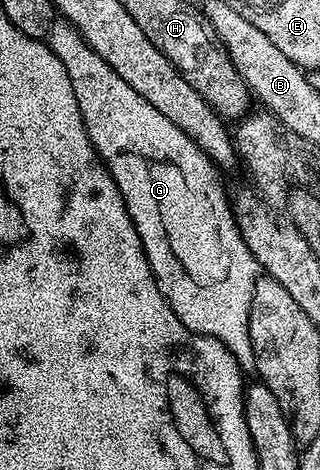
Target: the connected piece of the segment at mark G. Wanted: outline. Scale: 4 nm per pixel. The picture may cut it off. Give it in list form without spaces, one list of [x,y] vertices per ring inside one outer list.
[[[63,18],[54,19],[47,37],[47,47],[52,50],[55,58],[59,58],[61,71],[67,74],[70,93],[77,99],[77,115],[85,124],[89,140],[96,148],[98,156],[105,161],[106,168],[115,178],[115,182],[119,186],[119,194],[123,194],[127,214],[143,242],[143,250],[147,254],[147,262],[153,271],[153,277],[156,278],[171,310],[175,310],[179,322],[183,322],[183,326],[187,326],[187,330],[223,342],[227,346],[227,350],[231,350],[231,354],[243,370],[252,369],[254,363],[253,347],[249,337],[249,303],[255,294],[255,282],[259,279],[259,265],[257,259],[251,254],[251,250],[247,250],[247,242],[243,240],[241,229],[237,226],[235,208],[229,205],[229,196],[225,193],[220,178],[217,177],[219,172],[213,161],[202,152],[201,147],[193,139],[187,134],[183,134],[183,130],[179,130],[179,126],[175,126],[175,122],[171,122],[171,118],[163,118],[163,114],[159,114],[159,110],[155,110],[155,106],[151,106],[147,102],[147,98],[135,94],[135,90],[131,90],[131,86],[127,86],[127,82],[123,82],[123,78],[119,78],[119,74],[115,74],[115,70],[111,70],[111,66],[107,62],[103,62],[103,58],[99,58],[99,54],[95,54],[95,50],[91,50],[91,46],[85,44],[85,39],[79,34],[79,30],[75,30],[75,26],[71,26]]]

